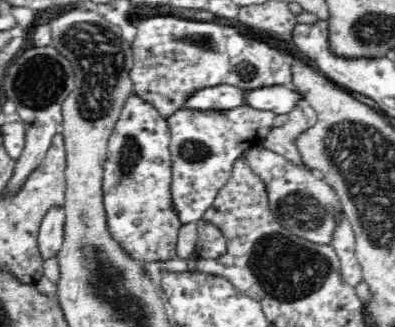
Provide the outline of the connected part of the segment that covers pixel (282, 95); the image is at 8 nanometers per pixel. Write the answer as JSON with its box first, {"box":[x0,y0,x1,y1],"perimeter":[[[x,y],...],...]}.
{"box":[242,85,301,115],"perimeter":[[[279,85],[242,89],[242,99],[251,108],[268,110],[276,115],[288,113],[301,98],[289,86]]]}

